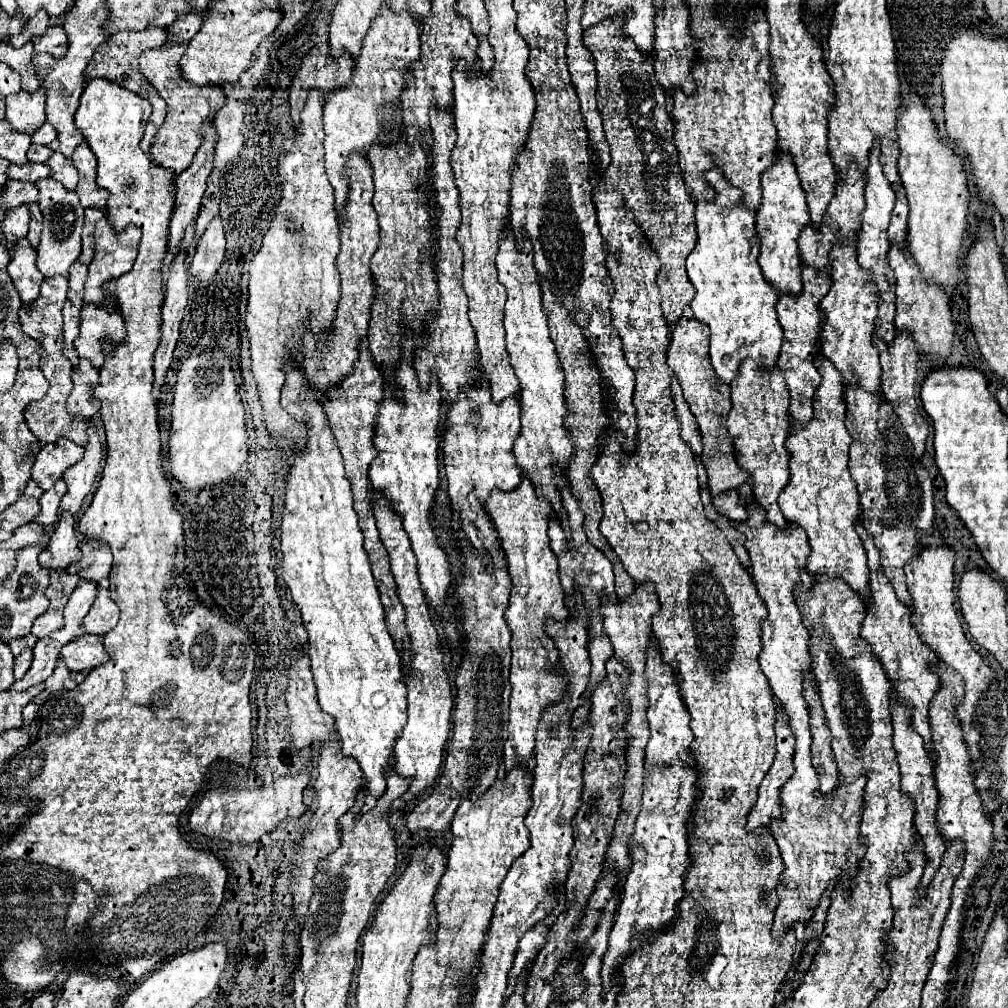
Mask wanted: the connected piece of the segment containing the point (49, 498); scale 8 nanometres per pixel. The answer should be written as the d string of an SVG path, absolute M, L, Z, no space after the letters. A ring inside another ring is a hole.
M62 479L52 489L44 491L42 497L40 497L40 513L32 521L40 523L40 525L56 523L56 519L58 519L58 505L60 505L60 501L64 497L64 491L66 491L66 483Z

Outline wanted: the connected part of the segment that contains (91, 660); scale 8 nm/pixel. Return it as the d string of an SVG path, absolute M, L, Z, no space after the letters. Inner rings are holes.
M88 633L64 645L60 655L72 673L80 673L80 671L88 673L90 669L108 661L108 653L104 651L102 637L88 635Z

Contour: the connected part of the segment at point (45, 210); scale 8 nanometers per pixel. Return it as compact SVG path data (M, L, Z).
M40 179L40 181L36 181L36 187L40 191L38 207L44 215L42 241L40 241L40 247L36 249L38 269L42 275L68 277L68 267L80 255L80 235L82 235L82 227L84 227L84 209L80 207L76 191L62 187L62 183L56 183L54 179Z

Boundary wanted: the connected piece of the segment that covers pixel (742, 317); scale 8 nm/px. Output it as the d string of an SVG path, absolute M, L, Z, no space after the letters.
M714 167L704 171L704 181L714 187L716 197L712 201L698 199L696 201L696 233L698 241L694 251L686 259L688 267L688 277L692 285L696 287L696 295L690 303L694 317L710 327L710 359L712 365L718 373L718 377L724 383L732 383L732 379L738 373L738 367L744 359L754 357L760 359L764 367L774 367L778 359L778 351L782 345L782 327L776 317L776 301L778 301L778 291L764 279L764 273L758 265L758 251L760 251L760 239L754 229L754 209L744 205L742 201L742 191L732 187L724 173Z

